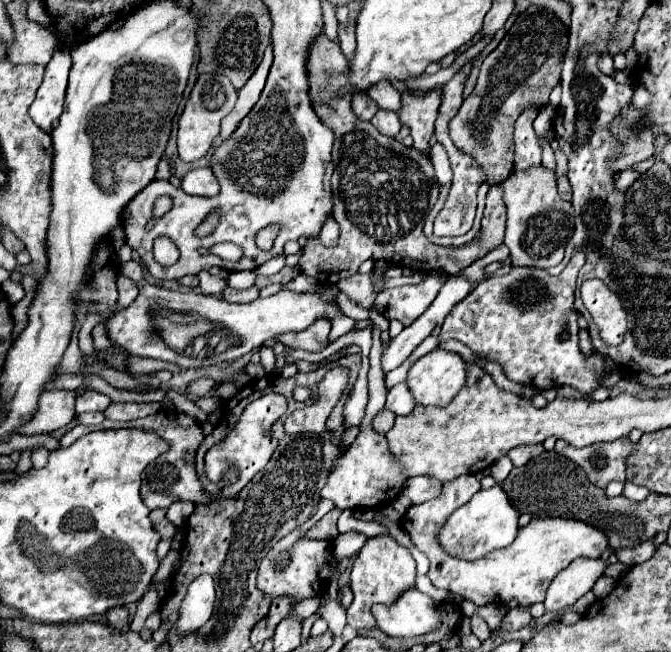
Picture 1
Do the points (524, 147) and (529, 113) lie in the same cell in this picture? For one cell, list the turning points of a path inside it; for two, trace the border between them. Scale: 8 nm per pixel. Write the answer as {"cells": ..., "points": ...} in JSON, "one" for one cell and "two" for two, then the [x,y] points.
{"cells":"one","points":[[528,150],[529,132]]}

